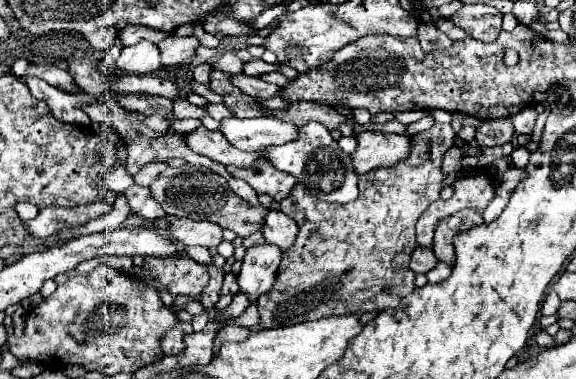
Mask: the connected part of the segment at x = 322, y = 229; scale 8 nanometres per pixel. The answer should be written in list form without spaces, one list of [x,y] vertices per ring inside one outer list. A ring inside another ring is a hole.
[[[447,123],[445,129],[443,125],[435,125],[433,129],[421,133],[421,135],[415,135],[413,137],[413,151],[409,155],[407,161],[399,163],[397,167],[391,167],[387,171],[369,171],[367,175],[361,175],[359,177],[359,197],[347,205],[341,205],[341,203],[327,203],[327,201],[319,201],[315,199],[313,195],[309,195],[305,191],[305,187],[301,185],[295,185],[293,187],[293,193],[281,201],[281,211],[291,215],[297,223],[299,223],[299,235],[293,243],[291,249],[283,251],[283,261],[281,261],[281,267],[279,267],[279,279],[271,291],[271,295],[265,295],[263,299],[259,299],[259,317],[261,317],[261,323],[259,323],[259,329],[271,329],[271,327],[281,327],[281,325],[295,325],[295,323],[303,323],[303,321],[311,321],[311,319],[321,319],[321,317],[327,317],[331,315],[329,313],[329,301],[339,301],[339,315],[343,313],[369,313],[369,311],[383,311],[383,309],[389,309],[389,307],[397,307],[401,303],[403,297],[411,295],[415,285],[413,285],[413,279],[415,279],[415,273],[409,269],[409,261],[411,261],[411,253],[415,251],[417,247],[417,241],[415,241],[415,223],[419,219],[419,215],[429,207],[429,203],[433,203],[435,199],[439,199],[439,191],[443,187],[443,171],[441,171],[441,159],[445,155],[445,151],[449,151],[453,147],[453,139],[455,139],[455,131],[453,127]]]

